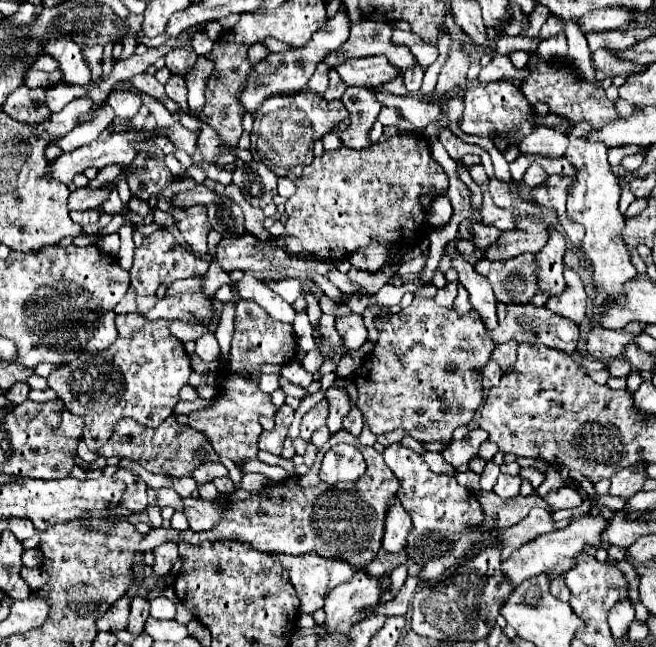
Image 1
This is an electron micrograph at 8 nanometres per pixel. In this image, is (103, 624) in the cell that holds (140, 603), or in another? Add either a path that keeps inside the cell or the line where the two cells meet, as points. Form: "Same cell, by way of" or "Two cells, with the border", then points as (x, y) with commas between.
Two cells, with the border (126, 630), (131, 611), (131, 600)

